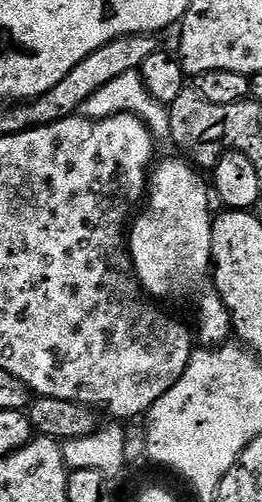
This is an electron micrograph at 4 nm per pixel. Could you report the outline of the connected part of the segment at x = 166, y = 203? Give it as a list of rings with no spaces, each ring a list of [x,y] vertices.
[[[179,160],[180,161],[164,161],[161,165],[159,162],[159,164],[151,170],[150,180],[148,182],[148,191],[146,194],[146,204],[139,210],[138,216],[131,222],[130,225],[130,232],[128,234],[128,251],[132,255],[132,265],[136,269],[136,277],[139,278],[140,285],[145,289],[147,296],[153,299],[169,297],[172,301],[189,301],[189,303],[196,308],[196,321],[200,324],[200,333],[198,329],[199,344],[204,347],[215,347],[217,345],[225,344],[225,342],[233,336],[234,330],[232,327],[232,317],[228,313],[228,308],[225,307],[223,299],[220,298],[220,292],[216,289],[216,282],[212,274],[214,269],[212,263],[212,223],[214,220],[214,212],[212,213],[212,205],[208,202],[208,193],[210,197],[210,185],[205,178],[203,181],[203,179],[199,177],[201,174],[197,172],[197,170],[193,168],[187,160]]]

